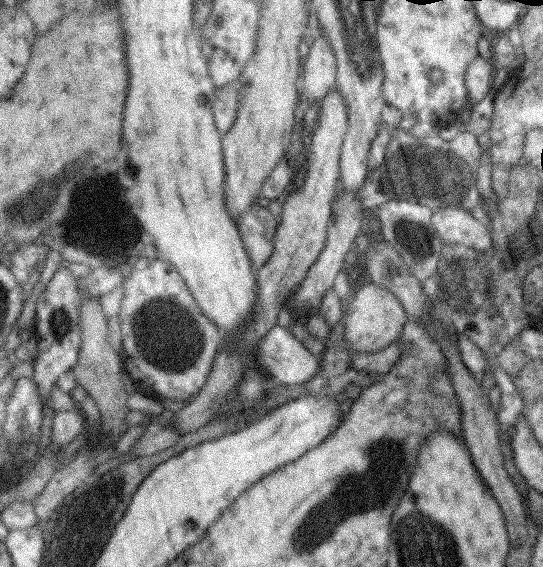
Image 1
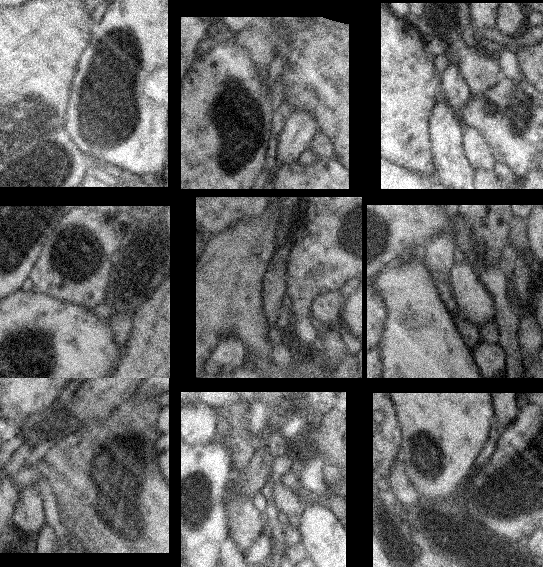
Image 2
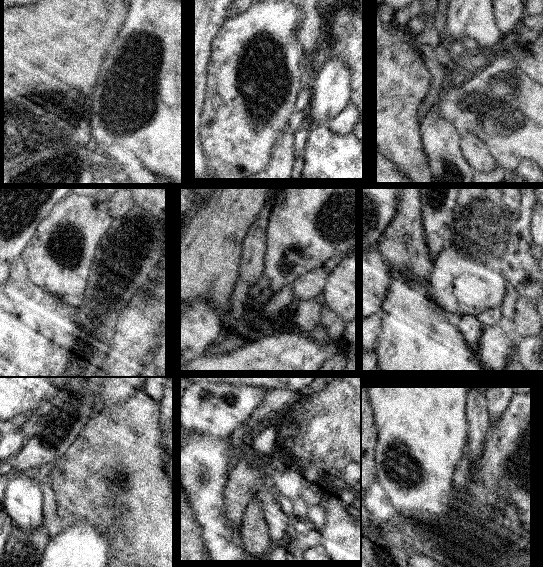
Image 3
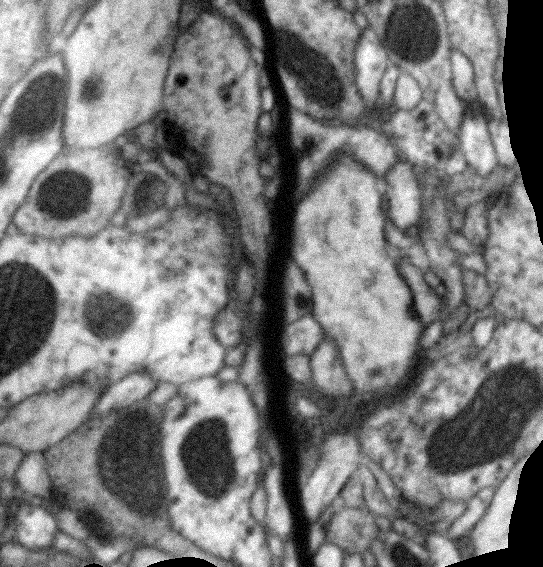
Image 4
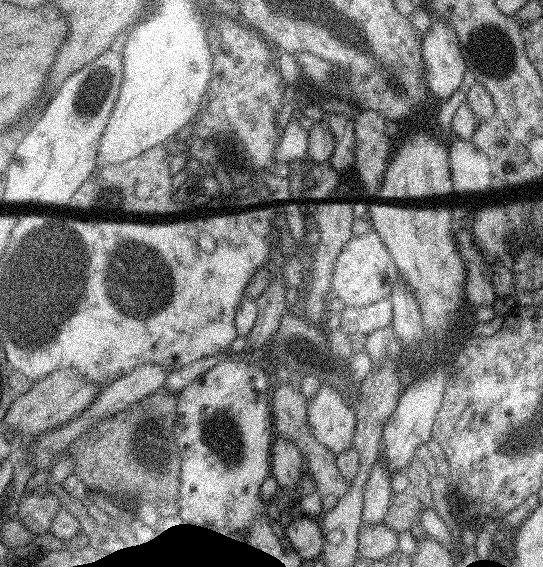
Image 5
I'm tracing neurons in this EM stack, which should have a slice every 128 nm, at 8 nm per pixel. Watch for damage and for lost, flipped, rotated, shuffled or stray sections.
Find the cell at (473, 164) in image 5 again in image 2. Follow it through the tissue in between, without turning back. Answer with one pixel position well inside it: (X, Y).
(473, 301)

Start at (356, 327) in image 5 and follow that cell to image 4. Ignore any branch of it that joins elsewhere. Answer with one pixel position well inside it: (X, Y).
(300, 339)

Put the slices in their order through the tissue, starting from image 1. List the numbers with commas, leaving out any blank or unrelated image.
1, 3, 2, 4, 5

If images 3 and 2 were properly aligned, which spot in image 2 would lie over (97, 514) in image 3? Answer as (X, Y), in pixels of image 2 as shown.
(94, 499)

